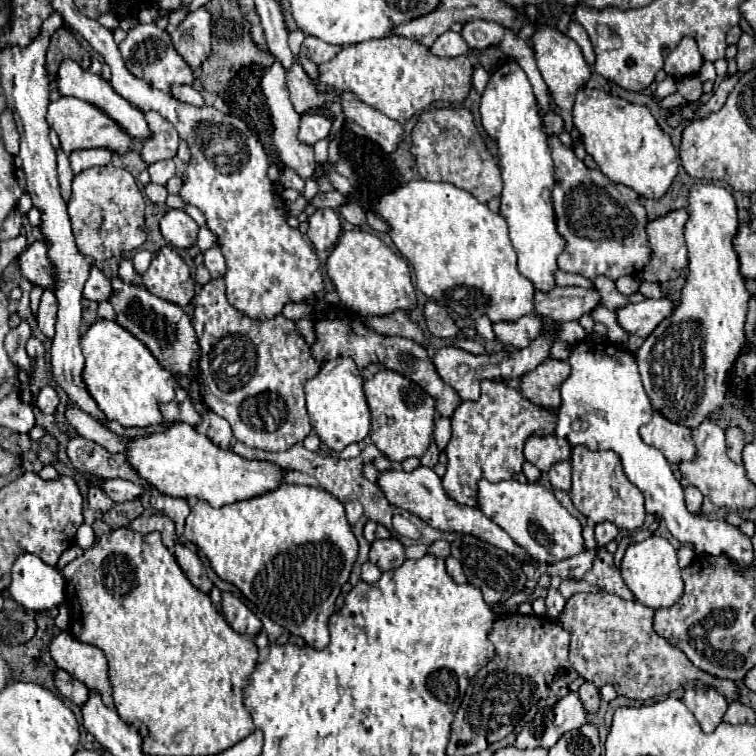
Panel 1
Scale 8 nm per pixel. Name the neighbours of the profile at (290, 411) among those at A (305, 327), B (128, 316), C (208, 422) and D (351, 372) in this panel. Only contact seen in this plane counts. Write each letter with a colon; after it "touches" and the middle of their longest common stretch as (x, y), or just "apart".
A: touches (301, 335)
B: touches (198, 343)
C: touches (224, 419)
D: touches (305, 397)

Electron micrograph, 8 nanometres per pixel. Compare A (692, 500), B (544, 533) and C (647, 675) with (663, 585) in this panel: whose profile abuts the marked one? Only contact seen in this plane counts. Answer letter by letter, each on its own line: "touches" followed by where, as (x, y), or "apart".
A: apart
B: apart
C: touches (644, 605)

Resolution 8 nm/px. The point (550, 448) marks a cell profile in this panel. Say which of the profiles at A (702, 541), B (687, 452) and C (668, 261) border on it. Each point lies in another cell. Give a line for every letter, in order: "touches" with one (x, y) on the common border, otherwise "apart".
A: touches (564, 439)
B: apart
C: apart

